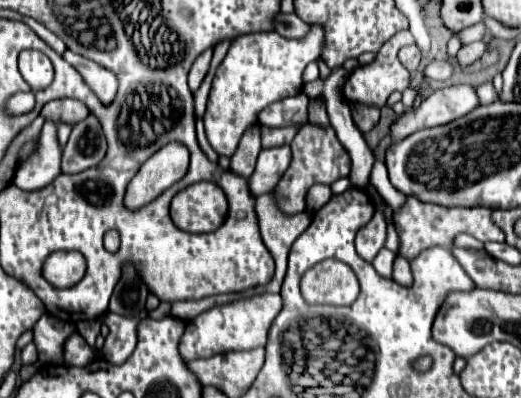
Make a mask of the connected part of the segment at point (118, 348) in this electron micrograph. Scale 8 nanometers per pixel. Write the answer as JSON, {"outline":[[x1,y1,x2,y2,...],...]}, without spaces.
{"outline":[[147,311,139,313,133,319,125,319,115,313,105,315,105,325,109,325,109,335,103,345,103,357,109,363,121,365,121,363,125,363,125,359,129,359,129,355,133,353,135,343,137,343,137,323,143,317,147,317]]}

